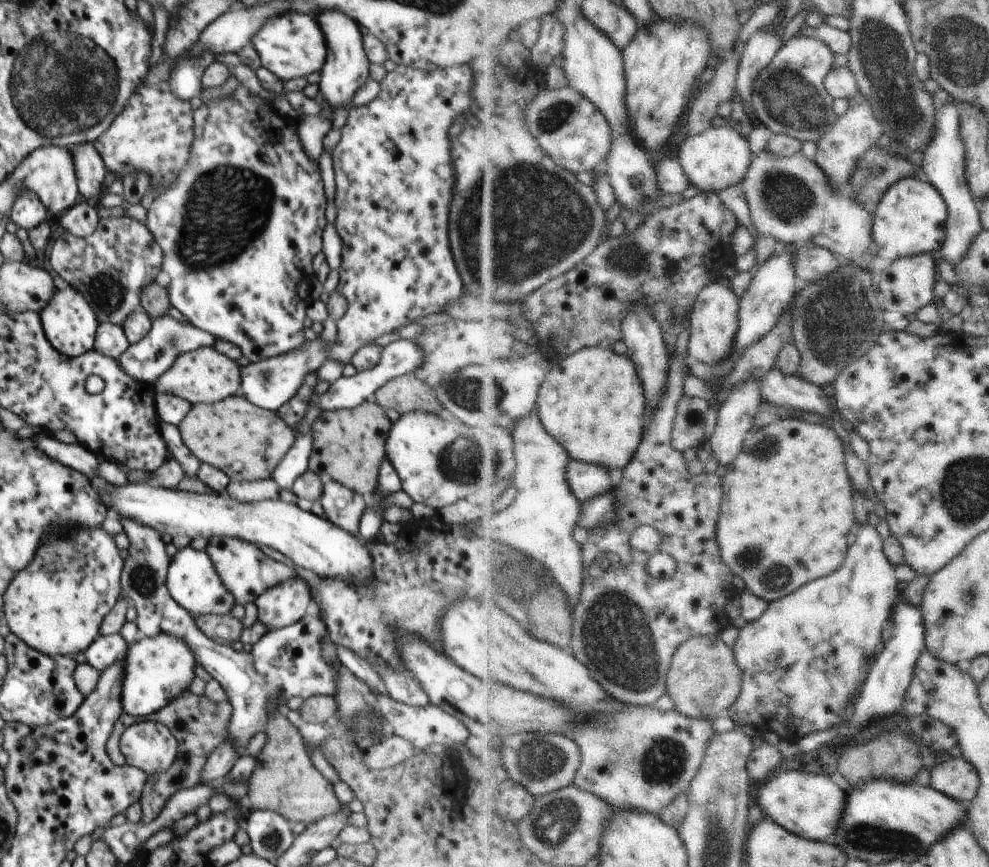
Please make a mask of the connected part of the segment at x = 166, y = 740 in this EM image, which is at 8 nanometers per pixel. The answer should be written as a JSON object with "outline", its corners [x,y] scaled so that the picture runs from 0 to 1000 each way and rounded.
{"outline":[[[142,830],[133,834],[121,850],[120,866],[126,881],[159,894],[170,888],[179,867],[178,850],[162,833]]]}

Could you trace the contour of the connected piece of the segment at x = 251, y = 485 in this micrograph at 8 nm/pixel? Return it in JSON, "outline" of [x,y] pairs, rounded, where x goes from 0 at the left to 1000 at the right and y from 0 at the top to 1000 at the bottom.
{"outline":[[[275,552],[260,555],[238,555],[231,557],[229,567],[245,579],[265,579],[266,577],[282,577],[283,563]]]}

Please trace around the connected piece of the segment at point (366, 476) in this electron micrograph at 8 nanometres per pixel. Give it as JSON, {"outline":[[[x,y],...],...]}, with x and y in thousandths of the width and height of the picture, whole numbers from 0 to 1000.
{"outline":[[[368,463],[355,472],[325,474],[314,491],[316,505],[311,541],[327,552],[336,552],[368,572],[370,585],[382,577],[380,563],[384,535],[390,528],[389,510],[397,488],[381,463]]]}

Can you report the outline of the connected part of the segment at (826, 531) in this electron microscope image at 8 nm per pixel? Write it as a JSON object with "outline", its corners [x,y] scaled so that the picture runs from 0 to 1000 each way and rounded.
{"outline":[[[792,483],[771,493],[766,498],[760,498],[754,507],[750,526],[738,535],[733,552],[733,576],[729,584],[729,604],[726,612],[726,623],[729,627],[732,646],[755,671],[755,681],[762,687],[777,696],[794,691],[811,677],[817,676],[824,669],[841,664],[847,660],[855,646],[857,646],[860,627],[859,615],[867,602],[867,577],[862,549],[858,542],[858,527],[855,526],[855,513],[847,498],[840,489],[829,489],[829,487],[812,486],[811,483]]]}

